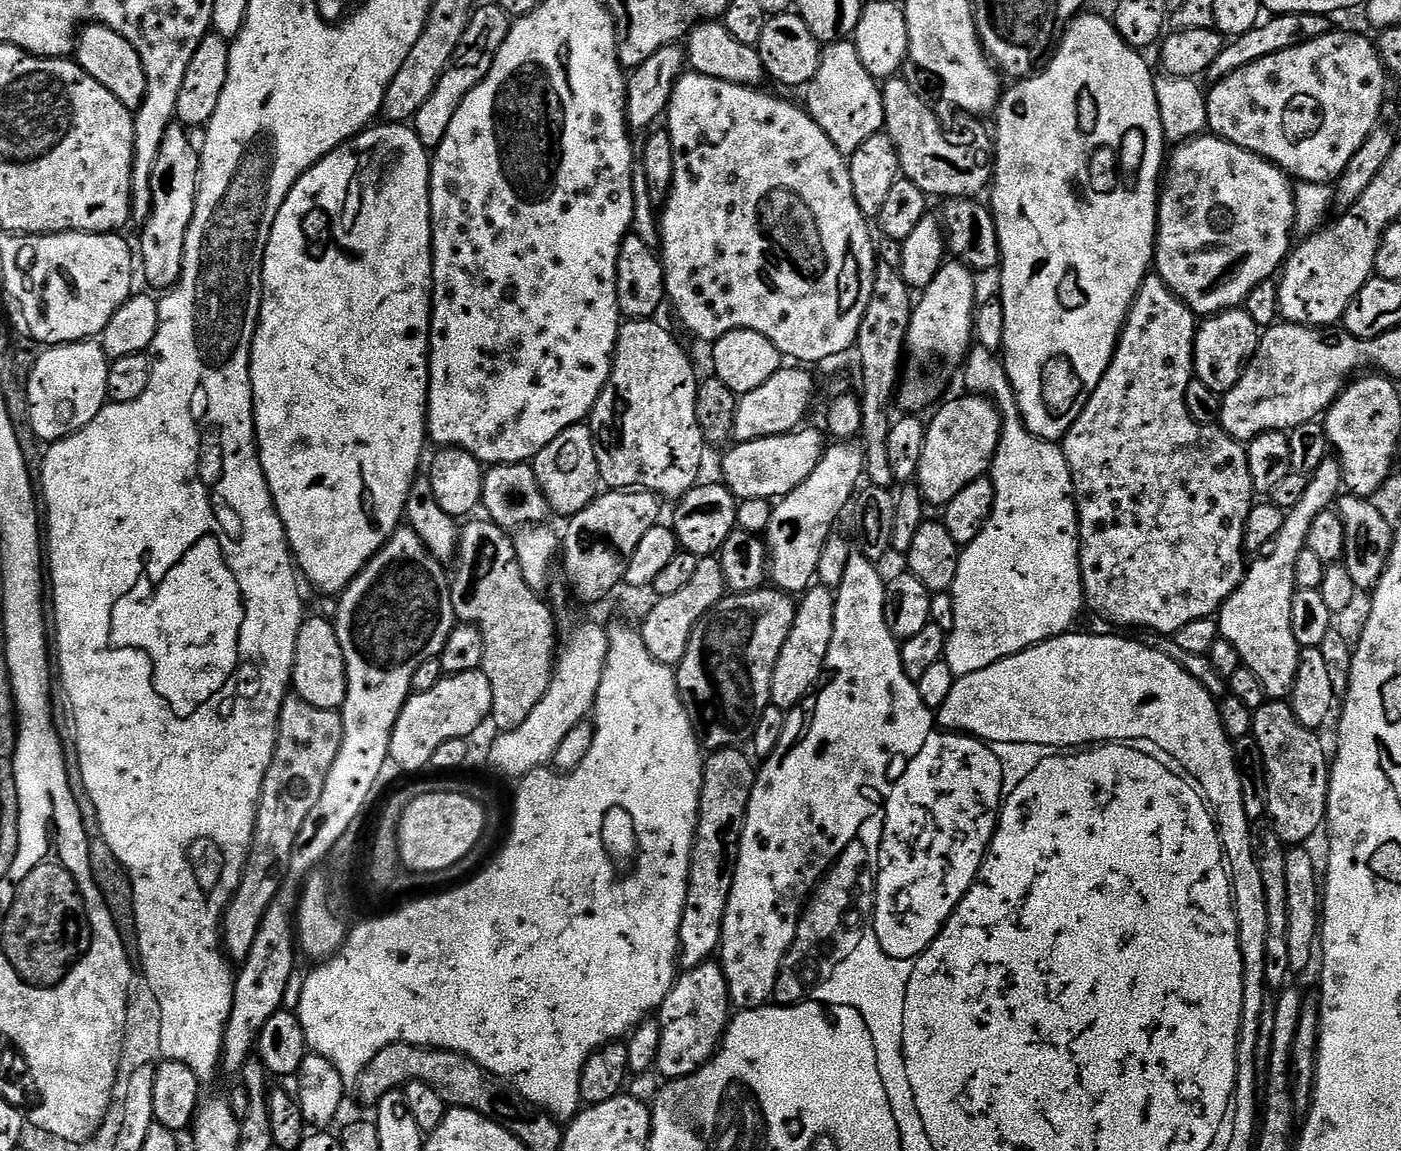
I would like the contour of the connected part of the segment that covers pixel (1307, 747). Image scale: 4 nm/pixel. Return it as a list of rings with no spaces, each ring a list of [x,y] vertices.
[[[1266,702],[1255,709],[1252,718],[1251,735],[1256,736],[1260,756],[1264,759],[1264,776],[1268,779],[1268,812],[1272,815],[1271,827],[1288,846],[1300,846],[1316,831],[1323,829],[1328,814],[1328,773],[1330,756],[1324,752],[1319,735],[1313,729],[1302,726],[1292,713],[1288,702]]]

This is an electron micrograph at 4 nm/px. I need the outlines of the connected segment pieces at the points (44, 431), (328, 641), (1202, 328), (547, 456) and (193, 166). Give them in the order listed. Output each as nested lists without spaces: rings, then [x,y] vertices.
[[[96,342],[57,344],[41,352],[28,376],[28,424],[38,439],[55,442],[81,432],[105,408],[110,361]]]
[[[309,615],[298,630],[291,687],[295,695],[310,702],[310,706],[318,706],[331,712],[343,709],[348,689],[348,675],[336,626],[331,619],[323,620],[320,616]]]
[[[1243,307],[1230,308],[1226,312],[1217,312],[1209,316],[1197,327],[1194,345],[1194,376],[1206,382],[1210,390],[1221,394],[1229,392],[1240,381],[1248,361],[1252,359],[1260,345],[1262,329]]]
[[[581,422],[562,430],[562,434],[558,434],[558,438],[554,438],[554,442],[550,442],[537,456],[532,457],[530,466],[534,470],[542,494],[548,500],[549,509],[555,515],[557,512],[558,515],[564,516],[563,518],[576,516],[598,495],[596,484],[601,483],[601,478],[598,470],[598,458],[596,457],[596,443],[592,441],[592,429],[587,423]]]
[[[173,122],[170,127],[166,130],[166,138],[162,138],[162,146],[158,150],[158,158],[154,162],[154,170],[150,177],[150,193],[152,192],[152,213],[148,216],[148,221],[144,224],[144,233],[140,236],[140,252],[138,248],[138,260],[144,263],[144,276],[153,284],[156,288],[164,288],[160,290],[168,290],[173,287],[179,281],[180,271],[184,265],[184,243],[186,242],[186,234],[188,233],[188,227],[190,222],[194,218],[194,210],[196,209],[196,194],[198,191],[198,185],[200,182],[200,154],[197,145],[192,145],[192,140],[190,137],[189,129],[187,127],[181,126],[179,123]]]

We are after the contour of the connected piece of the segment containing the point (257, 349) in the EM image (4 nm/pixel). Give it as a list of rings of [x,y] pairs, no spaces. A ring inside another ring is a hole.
[[[404,122],[377,123],[361,132],[360,135],[353,136],[347,144],[341,144],[329,156],[323,156],[311,170],[301,176],[300,181],[292,187],[290,194],[282,202],[282,206],[274,218],[272,233],[264,251],[264,273],[260,276],[260,283],[262,285],[260,318],[252,339],[252,365],[248,367],[252,379],[252,413],[256,423],[256,450],[260,453],[260,465],[264,471],[266,482],[270,486],[272,501],[276,507],[278,518],[284,527],[288,546],[294,557],[295,567],[302,573],[303,579],[305,576],[318,591],[339,594],[371,562],[376,551],[392,537],[393,532],[401,527],[402,521],[405,519],[405,508],[411,484],[422,468],[420,455],[424,452],[424,440],[426,441],[428,431],[428,354],[430,351],[428,338],[432,334],[432,165],[429,149],[422,146],[415,127]]]

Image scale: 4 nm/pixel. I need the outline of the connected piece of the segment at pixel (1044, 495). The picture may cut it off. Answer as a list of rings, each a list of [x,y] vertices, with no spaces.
[[[976,346],[969,351],[963,365],[964,384],[969,393],[979,394],[985,398],[991,398],[1000,414],[1002,431],[1000,433],[1000,444],[996,448],[996,457],[992,459],[990,479],[996,497],[994,498],[994,510],[986,522],[986,526],[974,538],[974,542],[963,545],[958,562],[958,578],[954,578],[954,586],[951,590],[954,602],[954,626],[947,632],[944,642],[944,660],[950,666],[953,674],[959,678],[966,674],[974,674],[978,670],[986,670],[986,666],[994,666],[994,662],[1002,662],[1022,650],[1032,648],[1036,644],[1046,642],[1055,636],[1063,636],[1065,632],[1073,627],[1072,624],[1080,616],[1080,607],[1085,607],[1084,583],[1080,573],[1080,518],[1076,514],[1076,498],[1072,491],[1072,475],[1068,469],[1068,463],[1064,457],[1064,449],[1059,443],[1039,440],[1033,436],[1024,426],[1020,418],[1020,408],[1016,404],[1016,395],[1012,392],[1012,383],[1008,381],[1008,375],[1004,369],[1003,359],[995,351]]]

